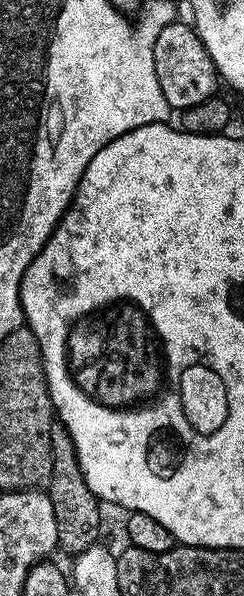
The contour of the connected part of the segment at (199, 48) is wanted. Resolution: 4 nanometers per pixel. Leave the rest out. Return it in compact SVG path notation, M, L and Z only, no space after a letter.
M180 23L167 24L162 34L158 34L154 46L154 70L158 74L158 86L162 86L162 94L166 94L166 102L174 110L198 106L198 102L206 102L206 98L218 92L218 73L206 46L191 23Z

